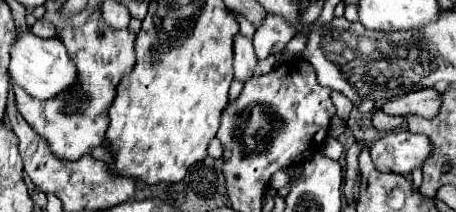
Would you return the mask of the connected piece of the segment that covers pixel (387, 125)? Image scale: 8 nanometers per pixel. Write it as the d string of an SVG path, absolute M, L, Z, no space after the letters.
M383 111L373 113L373 127L379 131L393 131L401 127L401 123L403 123L403 117L391 117L391 115L385 115Z

